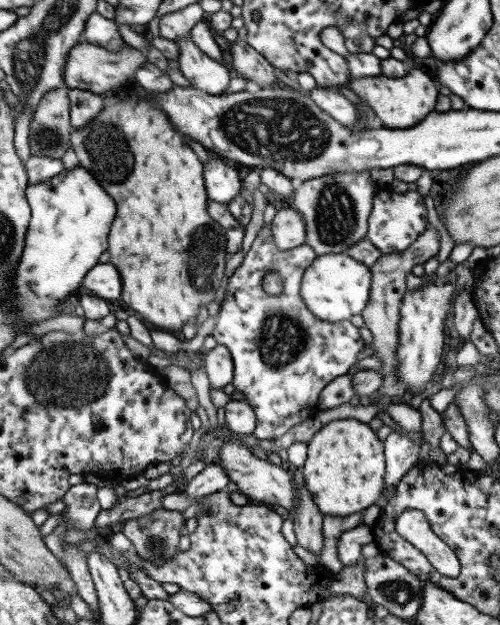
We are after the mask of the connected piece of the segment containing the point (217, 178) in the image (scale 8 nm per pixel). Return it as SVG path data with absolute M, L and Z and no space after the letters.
M211 152L204 164L204 184L211 200L228 205L241 192L238 166Z

